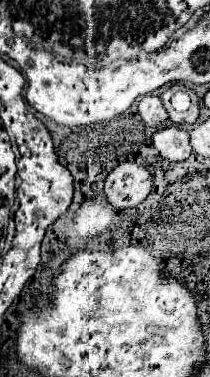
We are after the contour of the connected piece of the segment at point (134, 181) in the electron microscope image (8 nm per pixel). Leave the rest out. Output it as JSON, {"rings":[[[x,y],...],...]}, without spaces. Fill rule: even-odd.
{"rings":[[[121,162],[105,178],[105,196],[107,202],[117,210],[133,208],[147,198],[151,184],[151,174],[143,166]]]}

